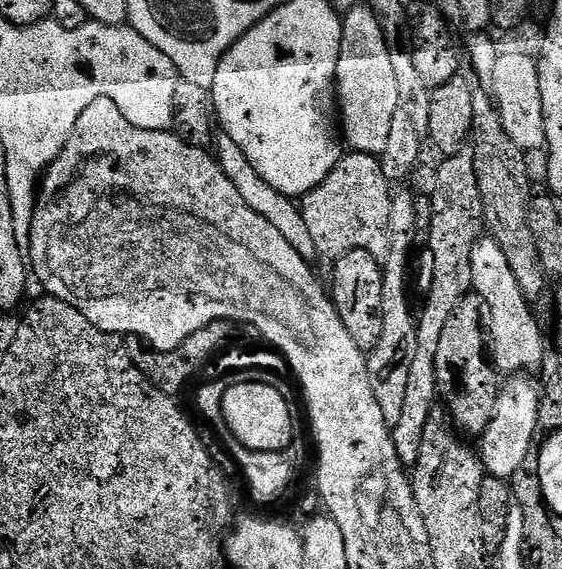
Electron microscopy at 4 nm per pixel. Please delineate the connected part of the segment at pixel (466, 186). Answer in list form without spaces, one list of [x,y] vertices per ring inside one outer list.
[[[459,151],[441,162],[438,174],[434,177],[434,198],[430,201],[430,257],[434,260],[434,278],[430,281],[430,294],[422,305],[422,314],[417,314],[416,355],[412,367],[408,367],[408,391],[404,395],[404,412],[400,414],[400,423],[392,427],[392,436],[396,443],[396,455],[403,466],[412,467],[420,459],[420,443],[424,443],[424,427],[428,427],[430,412],[436,407],[440,394],[436,379],[436,350],[440,347],[440,334],[444,332],[452,311],[471,292],[472,285],[472,249],[484,233],[484,207],[480,195],[480,183],[476,183],[474,155],[470,151]]]

